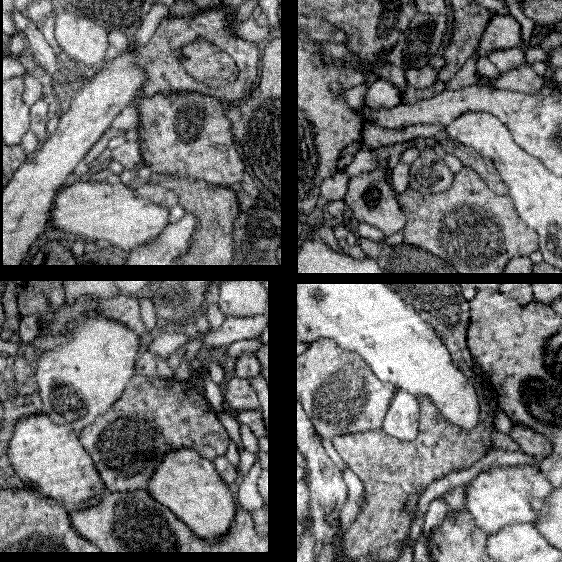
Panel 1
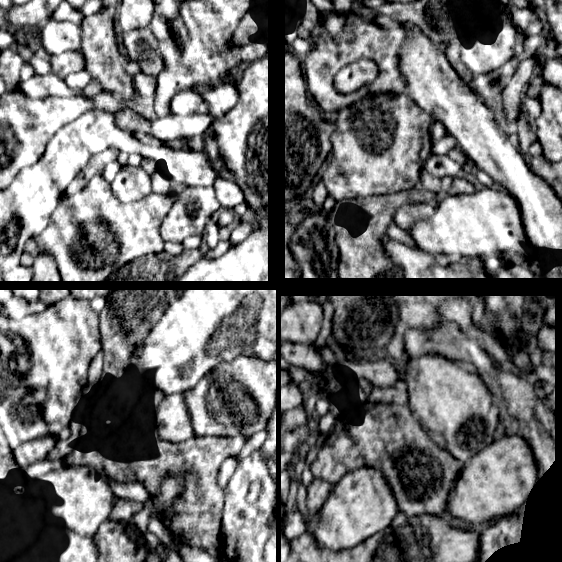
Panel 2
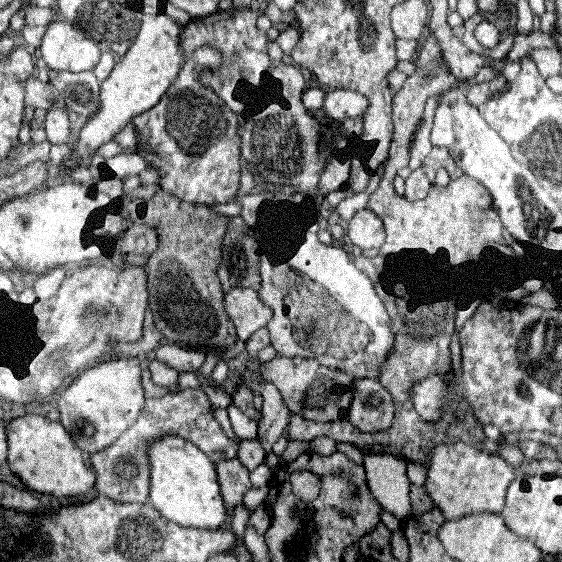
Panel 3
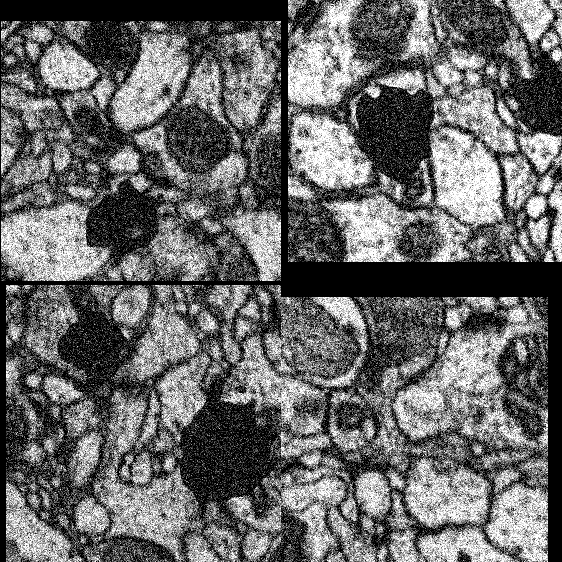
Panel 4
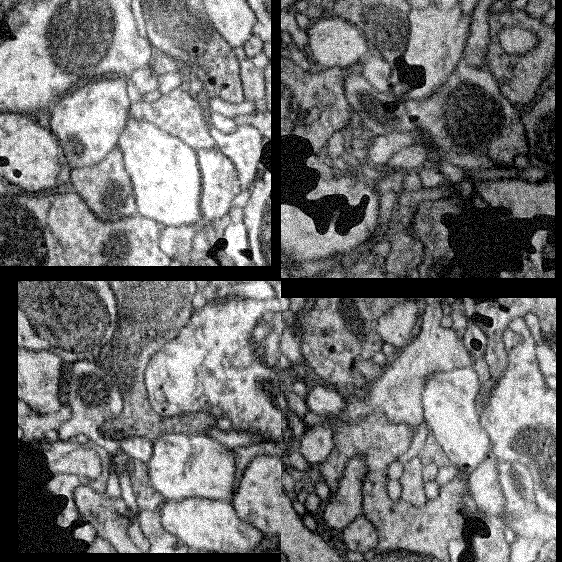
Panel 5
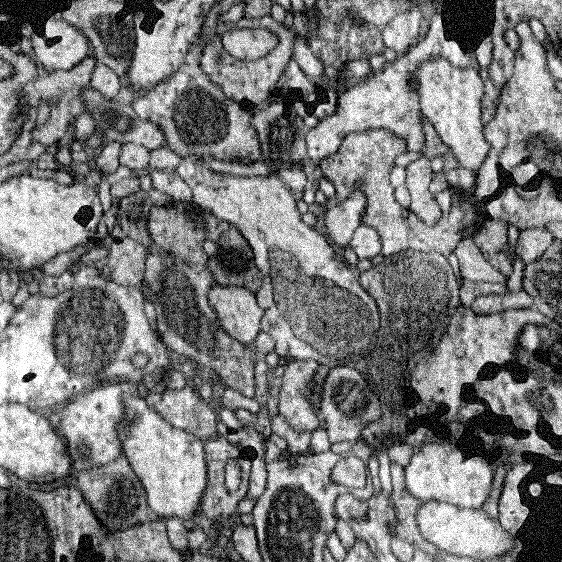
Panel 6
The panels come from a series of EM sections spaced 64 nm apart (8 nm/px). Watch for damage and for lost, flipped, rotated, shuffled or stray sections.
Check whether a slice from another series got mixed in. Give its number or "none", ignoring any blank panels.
none

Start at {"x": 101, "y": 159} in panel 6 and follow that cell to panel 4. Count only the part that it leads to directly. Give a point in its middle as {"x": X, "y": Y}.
{"x": 125, "y": 159}

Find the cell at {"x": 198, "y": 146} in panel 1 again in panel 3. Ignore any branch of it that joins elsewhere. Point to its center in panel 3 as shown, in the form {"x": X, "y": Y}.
{"x": 191, "y": 137}

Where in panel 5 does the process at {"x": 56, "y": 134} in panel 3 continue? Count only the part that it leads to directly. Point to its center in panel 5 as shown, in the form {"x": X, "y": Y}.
{"x": 335, "y": 146}

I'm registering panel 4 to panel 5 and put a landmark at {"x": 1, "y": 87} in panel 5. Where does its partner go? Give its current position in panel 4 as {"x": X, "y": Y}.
{"x": 299, "y": 84}

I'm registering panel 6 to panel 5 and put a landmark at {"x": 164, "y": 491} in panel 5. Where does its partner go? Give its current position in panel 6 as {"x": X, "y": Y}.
{"x": 428, "y": 501}

